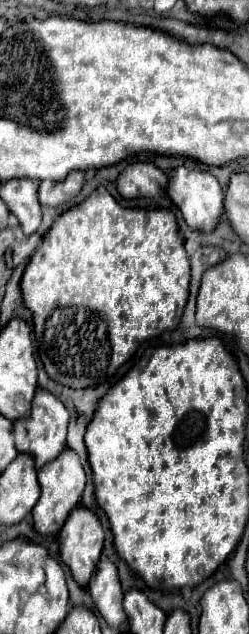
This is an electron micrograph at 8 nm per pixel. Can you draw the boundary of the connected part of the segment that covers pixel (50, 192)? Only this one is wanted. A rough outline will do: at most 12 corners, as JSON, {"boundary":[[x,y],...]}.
{"boundary":[[73,170],[63,182],[41,182],[43,206],[61,206],[85,184],[85,172]]}

